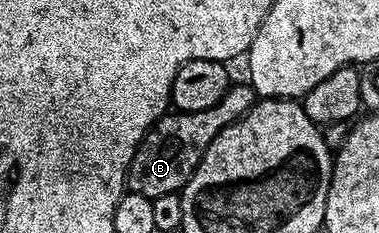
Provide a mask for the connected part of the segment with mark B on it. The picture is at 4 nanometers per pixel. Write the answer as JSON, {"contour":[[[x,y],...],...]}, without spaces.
{"contour":[[[233,83],[225,95],[221,95],[219,102],[213,107],[205,107],[205,111],[164,113],[137,147],[127,172],[127,189],[149,198],[180,192],[183,184],[193,175],[201,155],[205,155],[209,143],[213,143],[213,139],[217,139],[225,127],[241,120],[253,108],[256,100],[257,94],[250,84]]]}

